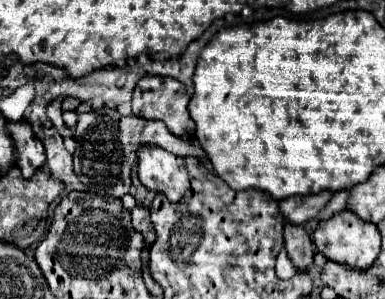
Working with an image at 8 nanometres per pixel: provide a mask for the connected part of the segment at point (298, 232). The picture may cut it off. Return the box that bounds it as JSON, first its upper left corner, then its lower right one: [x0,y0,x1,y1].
[284,225,314,271]

